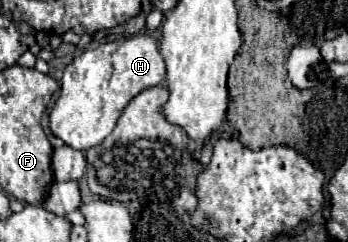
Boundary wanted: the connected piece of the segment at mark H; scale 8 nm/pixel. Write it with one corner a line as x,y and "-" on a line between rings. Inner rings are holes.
139,33
111,43
101,43
95,49
83,51
63,71
61,95
49,115
51,131
73,149
87,151
99,145
113,129
125,105
143,89
163,85
165,63
157,41
149,33

